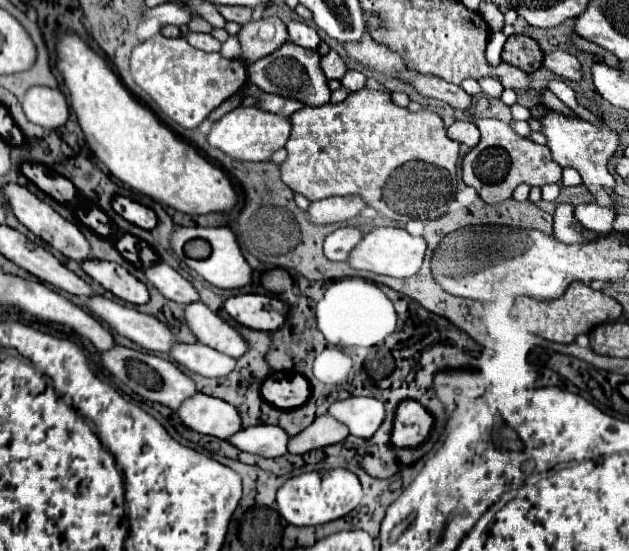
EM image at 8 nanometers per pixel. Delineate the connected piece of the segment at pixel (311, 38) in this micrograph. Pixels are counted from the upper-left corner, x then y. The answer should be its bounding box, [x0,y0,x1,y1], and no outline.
[287,21,321,49]

